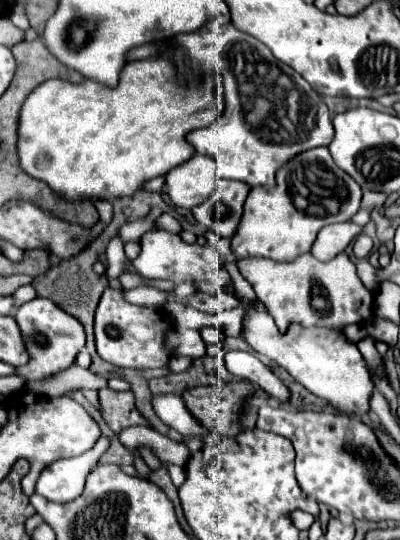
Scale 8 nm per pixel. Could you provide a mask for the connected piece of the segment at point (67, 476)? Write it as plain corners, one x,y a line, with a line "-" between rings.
102,435
100,441
88,453
52,463
40,473
36,483
36,493
54,503
68,503
76,499
84,489
86,475
92,471
92,467
98,463
98,459
106,449
108,449
108,439

